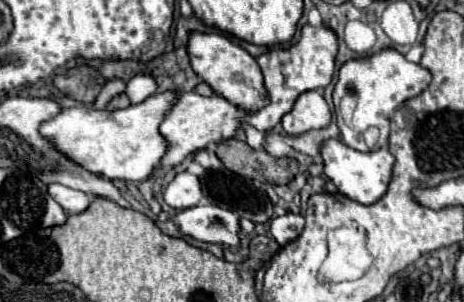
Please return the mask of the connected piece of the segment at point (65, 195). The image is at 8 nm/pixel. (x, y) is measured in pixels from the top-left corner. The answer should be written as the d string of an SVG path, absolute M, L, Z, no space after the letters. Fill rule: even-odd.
M52 183L48 185L48 193L54 197L54 201L70 215L70 213L82 213L90 205L90 197L82 191L74 191L70 187Z

